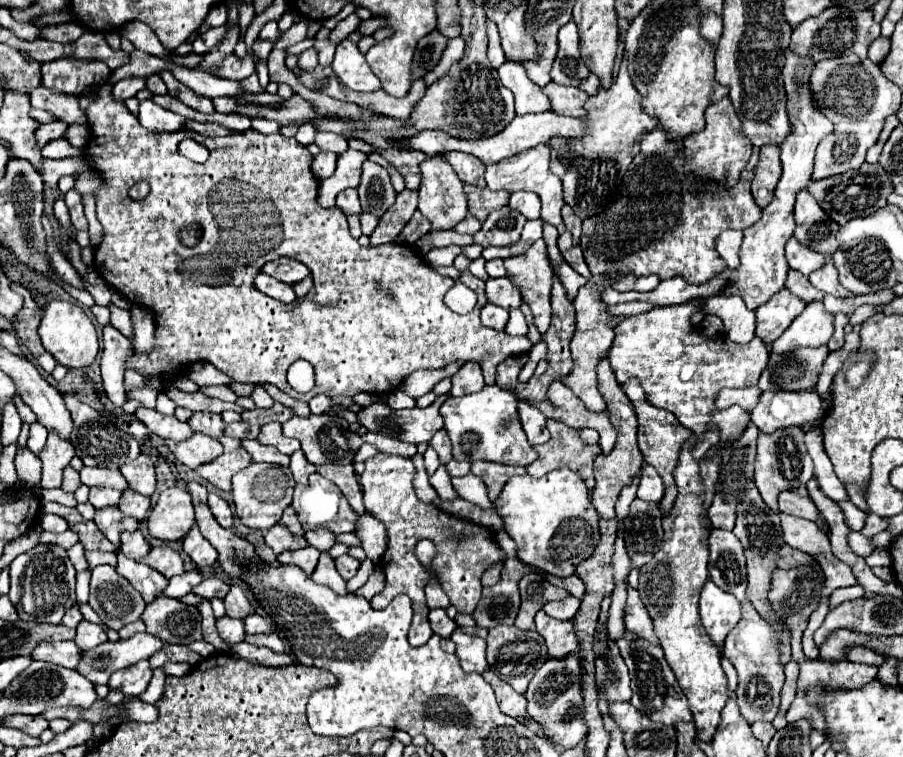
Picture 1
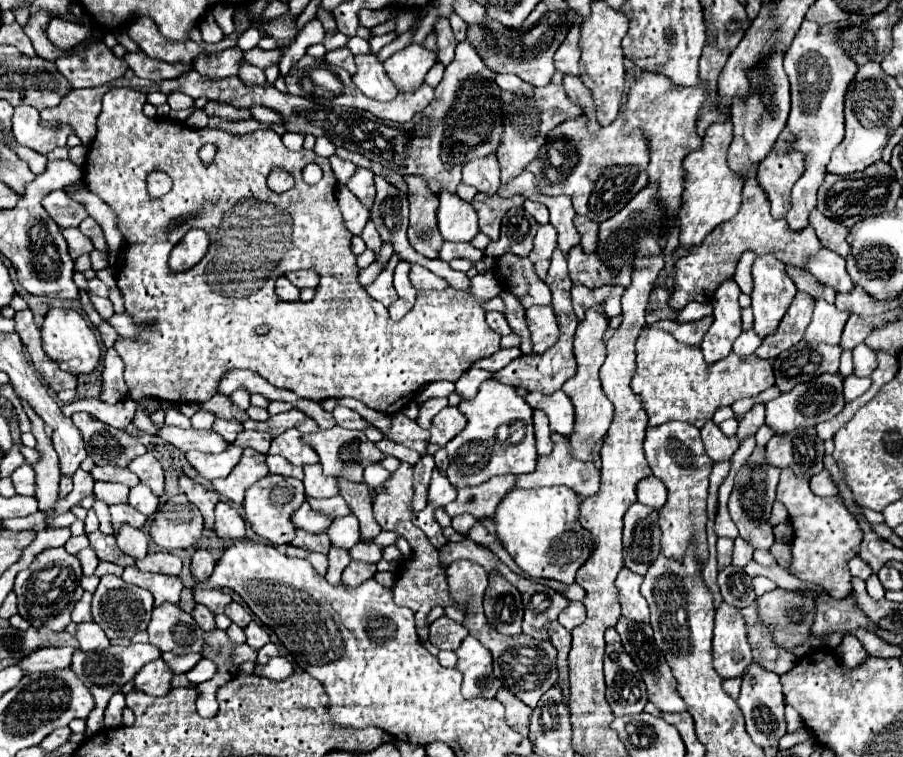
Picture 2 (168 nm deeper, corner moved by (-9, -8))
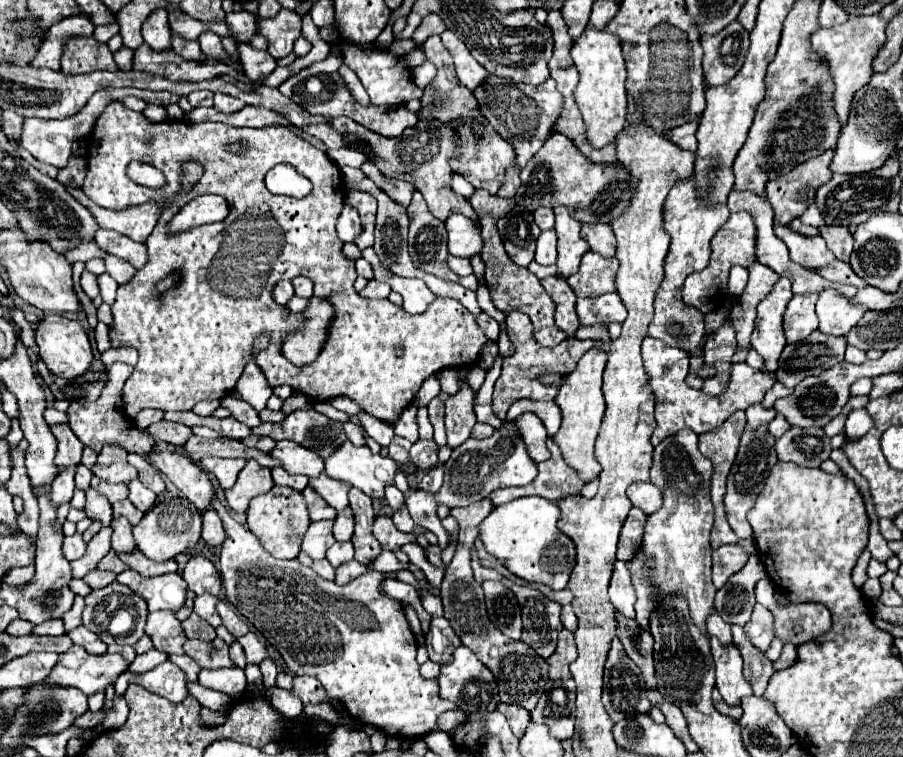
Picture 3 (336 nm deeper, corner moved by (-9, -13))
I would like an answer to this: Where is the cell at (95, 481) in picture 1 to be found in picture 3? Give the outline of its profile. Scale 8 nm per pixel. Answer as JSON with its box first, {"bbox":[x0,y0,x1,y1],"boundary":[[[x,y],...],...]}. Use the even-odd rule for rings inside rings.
{"bbox":[91,461,137,483],"boundary":[[[99,461],[91,471],[93,475],[109,483],[129,483],[131,479],[137,479],[137,469],[131,467],[127,461],[111,461],[111,463]]]}

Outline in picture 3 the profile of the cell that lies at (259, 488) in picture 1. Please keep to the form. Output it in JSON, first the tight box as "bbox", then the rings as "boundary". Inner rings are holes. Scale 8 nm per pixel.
{"bbox":[247,485,309,559],"boundary":[[[273,485],[267,493],[257,495],[251,499],[247,509],[247,527],[251,533],[259,537],[263,547],[277,559],[295,559],[299,553],[299,545],[303,539],[303,533],[309,527],[309,515],[305,507],[305,499],[299,491],[293,491],[291,487]]]}

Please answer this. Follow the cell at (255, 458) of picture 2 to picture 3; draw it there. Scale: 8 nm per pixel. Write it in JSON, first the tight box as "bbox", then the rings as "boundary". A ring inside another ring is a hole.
{"bbox":[225,459,273,513],"boundary":[[[255,459],[247,461],[247,465],[241,469],[237,483],[225,491],[227,503],[233,511],[245,513],[249,507],[249,501],[255,495],[261,495],[273,487],[271,471],[267,467],[261,467]]]}

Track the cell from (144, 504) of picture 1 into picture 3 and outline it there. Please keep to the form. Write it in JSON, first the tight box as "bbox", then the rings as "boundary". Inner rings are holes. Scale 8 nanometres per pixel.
{"bbox":[127,479,155,513],"boundary":[[[133,479],[127,483],[129,485],[129,501],[143,513],[147,513],[155,505],[155,493],[149,491],[139,479]]]}

